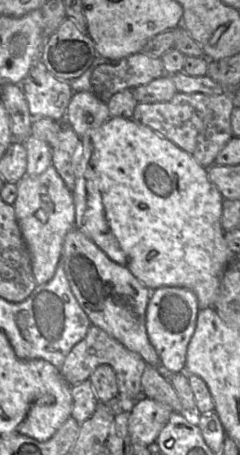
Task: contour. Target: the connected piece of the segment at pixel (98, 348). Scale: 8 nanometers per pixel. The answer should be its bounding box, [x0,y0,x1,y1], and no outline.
[60,325,147,411]

